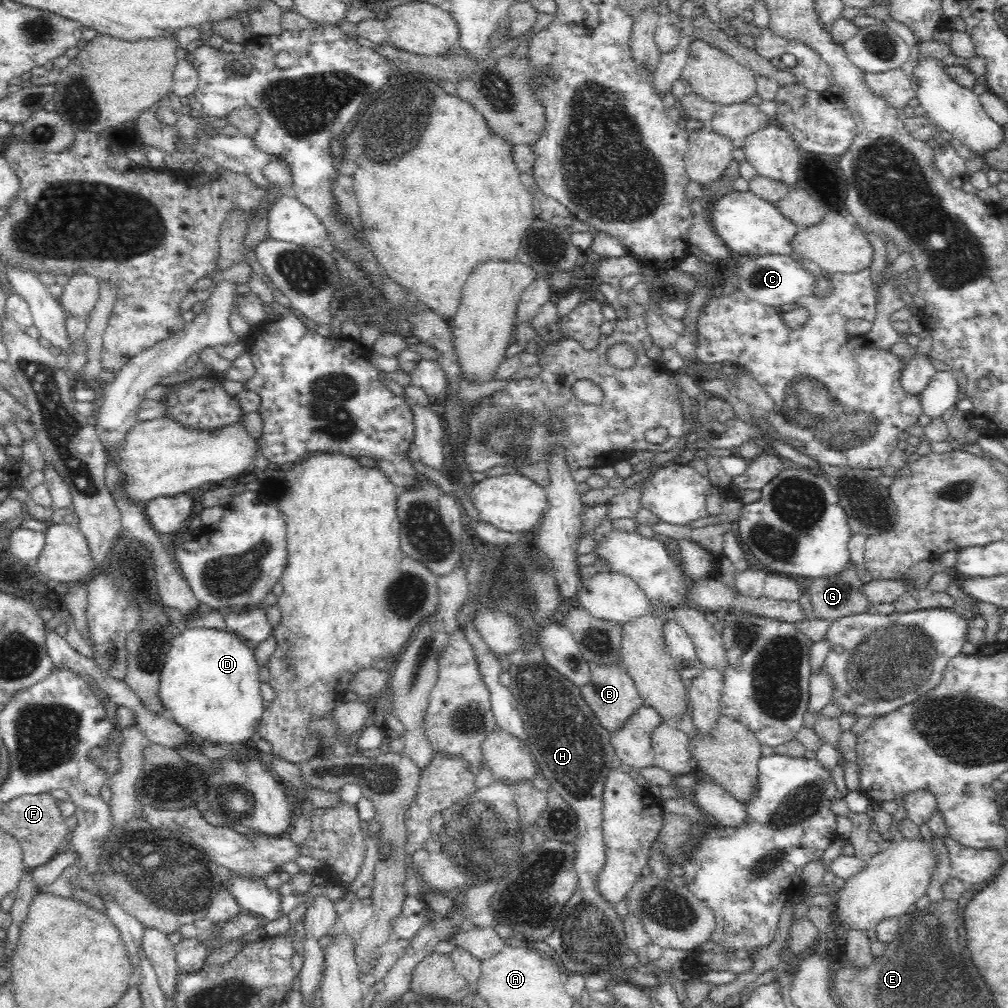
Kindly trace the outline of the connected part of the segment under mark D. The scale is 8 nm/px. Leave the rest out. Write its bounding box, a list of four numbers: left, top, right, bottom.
[160,627,264,745]

